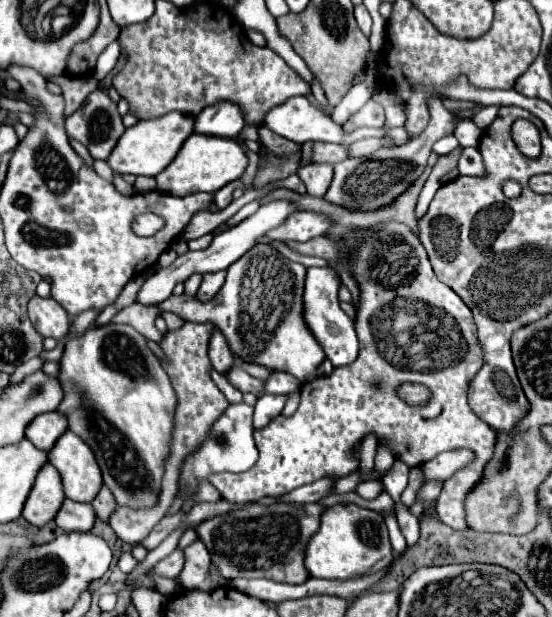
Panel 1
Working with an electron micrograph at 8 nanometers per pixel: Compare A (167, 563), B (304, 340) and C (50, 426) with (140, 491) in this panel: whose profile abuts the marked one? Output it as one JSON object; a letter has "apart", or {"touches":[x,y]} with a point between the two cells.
{"A":"apart","B":{"touches":[133,326]},"C":{"touches":[65,417]}}

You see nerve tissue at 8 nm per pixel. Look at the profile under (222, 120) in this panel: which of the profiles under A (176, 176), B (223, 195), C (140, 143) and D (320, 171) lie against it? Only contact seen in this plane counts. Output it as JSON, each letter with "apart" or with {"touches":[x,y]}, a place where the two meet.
{"A":{"touches":[215,135]},"B":"apart","C":{"touches":[193,125]},"D":"apart"}

